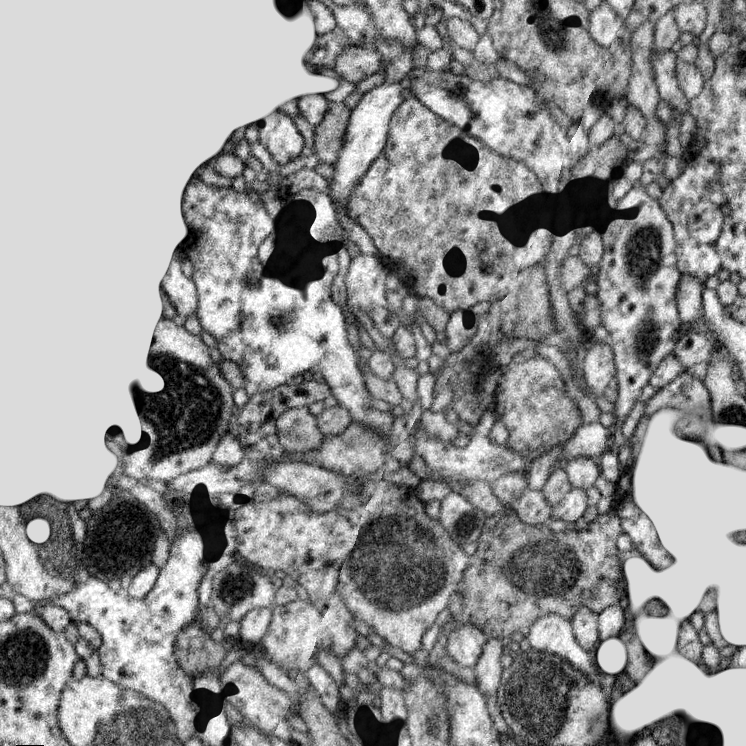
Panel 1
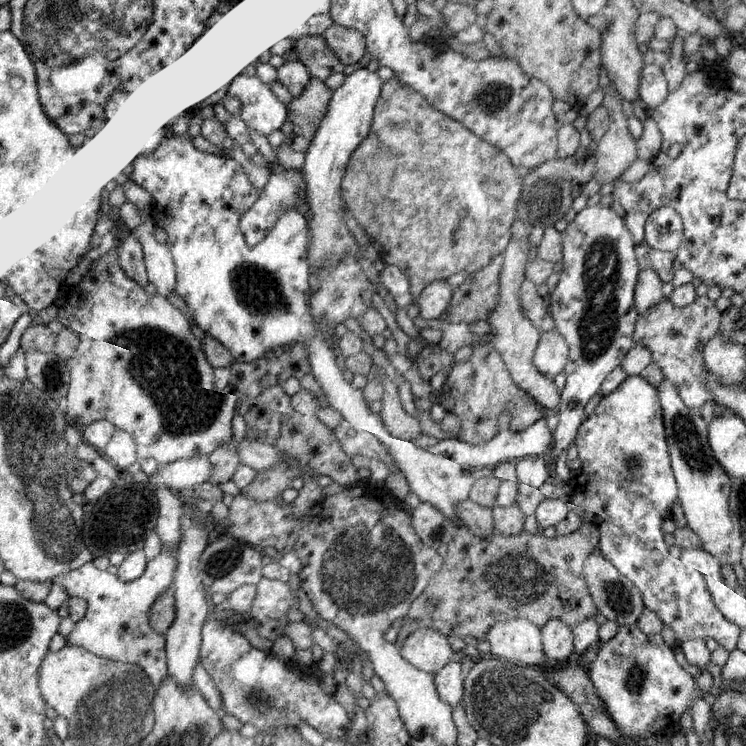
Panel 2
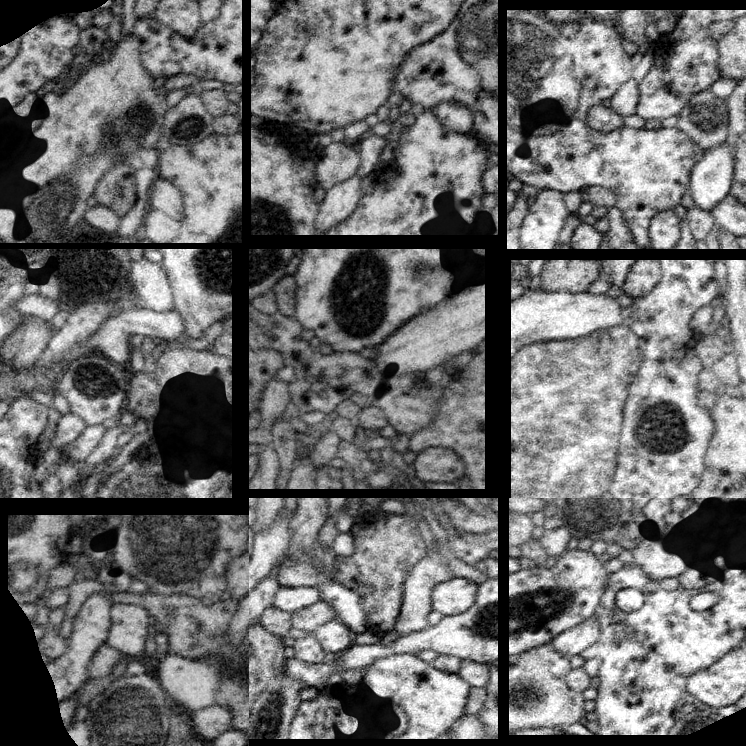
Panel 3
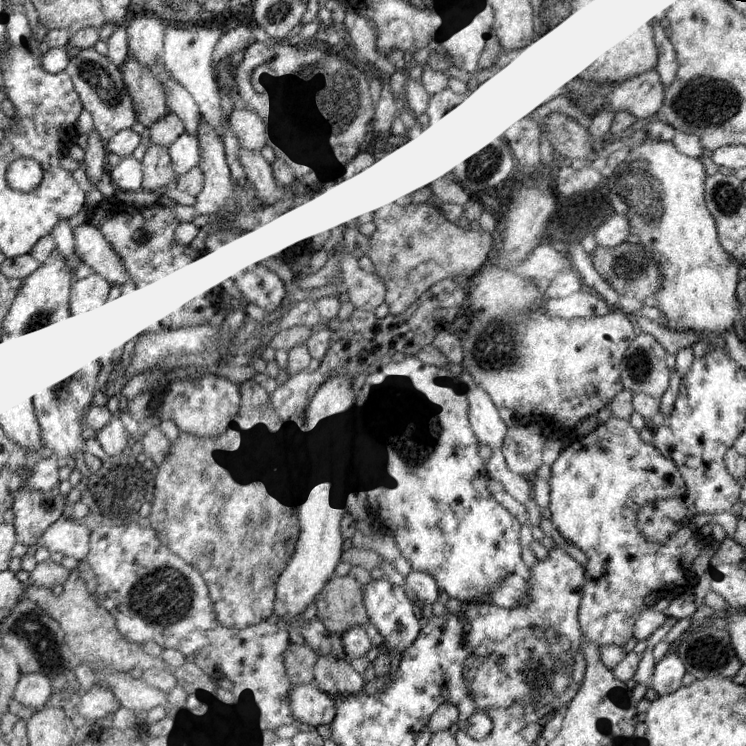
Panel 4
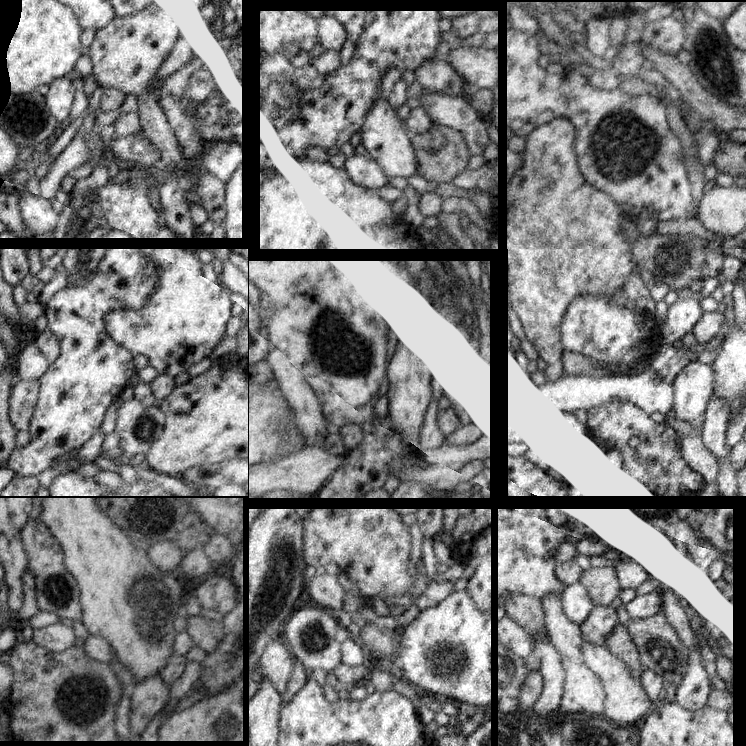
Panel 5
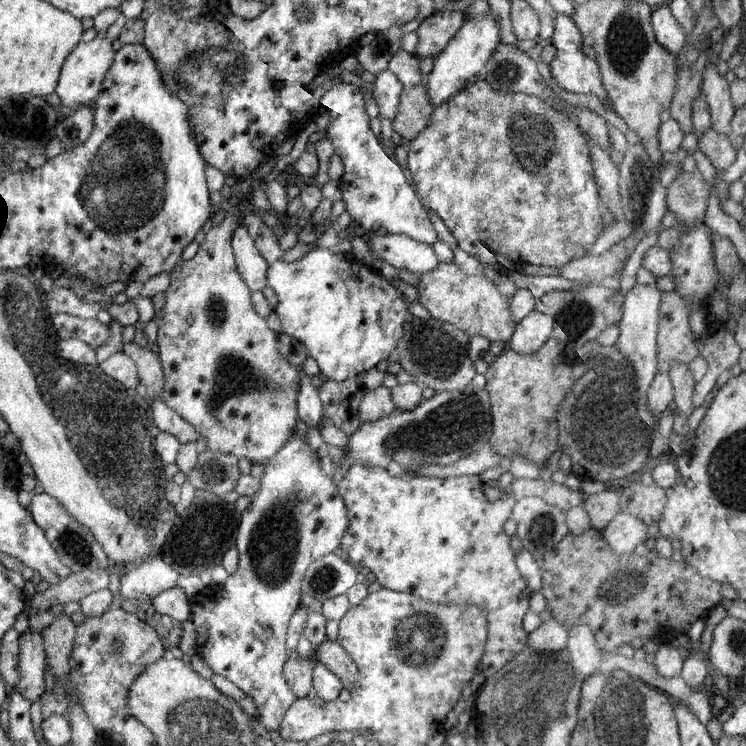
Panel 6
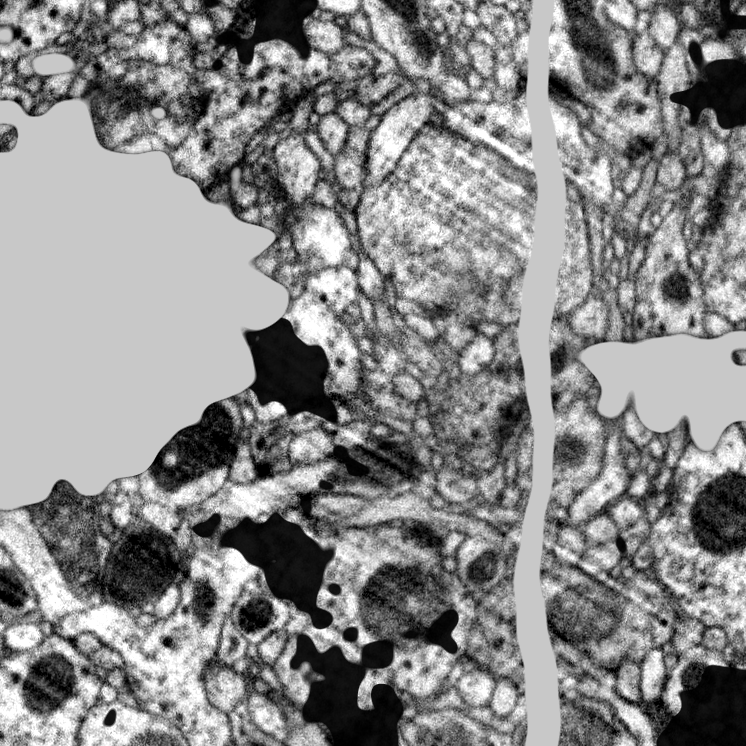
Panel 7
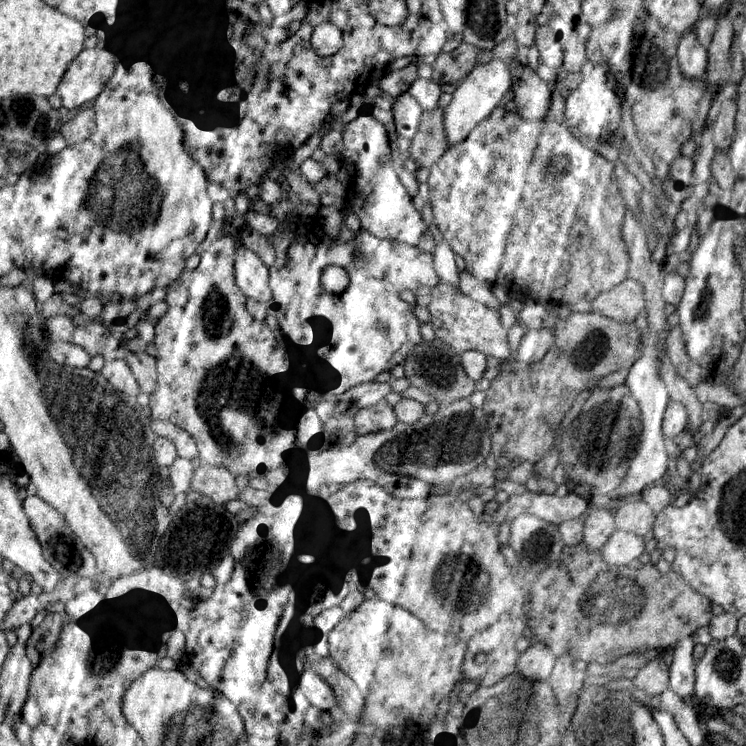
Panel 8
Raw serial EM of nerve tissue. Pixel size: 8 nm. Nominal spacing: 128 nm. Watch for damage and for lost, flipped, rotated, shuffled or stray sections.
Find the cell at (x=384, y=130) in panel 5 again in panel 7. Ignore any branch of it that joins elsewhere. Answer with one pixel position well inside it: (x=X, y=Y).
(x=320, y=237)

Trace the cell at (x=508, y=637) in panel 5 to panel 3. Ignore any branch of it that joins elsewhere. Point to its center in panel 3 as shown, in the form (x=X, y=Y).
(x=243, y=574)

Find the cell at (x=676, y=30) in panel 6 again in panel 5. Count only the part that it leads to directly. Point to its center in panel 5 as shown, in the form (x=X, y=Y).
(x=744, y=27)

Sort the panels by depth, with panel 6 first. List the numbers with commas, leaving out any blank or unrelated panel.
6, 8, 7, 1, 2, 3, 4, 5

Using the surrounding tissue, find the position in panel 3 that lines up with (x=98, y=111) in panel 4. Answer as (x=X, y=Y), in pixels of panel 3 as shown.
(x=296, y=687)

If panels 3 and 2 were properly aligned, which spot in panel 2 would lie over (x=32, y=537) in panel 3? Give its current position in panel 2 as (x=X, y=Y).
(x=294, y=693)

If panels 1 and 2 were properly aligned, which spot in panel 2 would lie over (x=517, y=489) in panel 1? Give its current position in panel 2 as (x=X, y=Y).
(x=492, y=494)

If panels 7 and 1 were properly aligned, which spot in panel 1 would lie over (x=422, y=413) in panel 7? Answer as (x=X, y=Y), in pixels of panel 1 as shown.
(x=401, y=389)

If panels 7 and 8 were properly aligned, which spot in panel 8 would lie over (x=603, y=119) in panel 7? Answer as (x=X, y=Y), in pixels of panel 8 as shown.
(x=647, y=107)

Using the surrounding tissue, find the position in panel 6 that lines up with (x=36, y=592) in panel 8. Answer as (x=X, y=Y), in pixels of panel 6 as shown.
(x=43, y=593)

